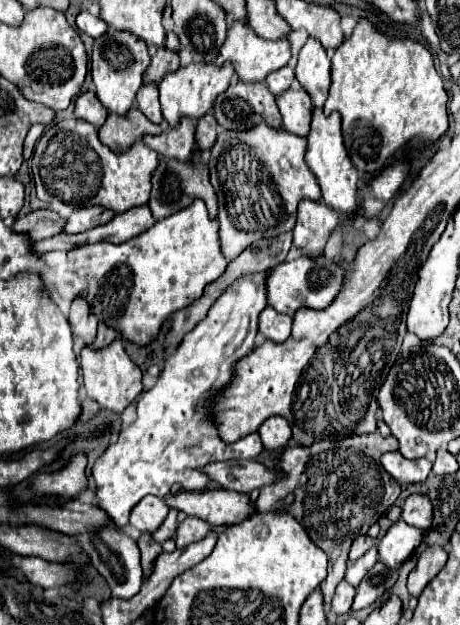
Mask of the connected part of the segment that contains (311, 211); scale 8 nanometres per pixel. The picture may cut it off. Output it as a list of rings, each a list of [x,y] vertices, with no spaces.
[[[301,201],[293,229],[293,245],[311,257],[317,257],[323,253],[323,247],[337,223],[339,215],[323,201]]]

